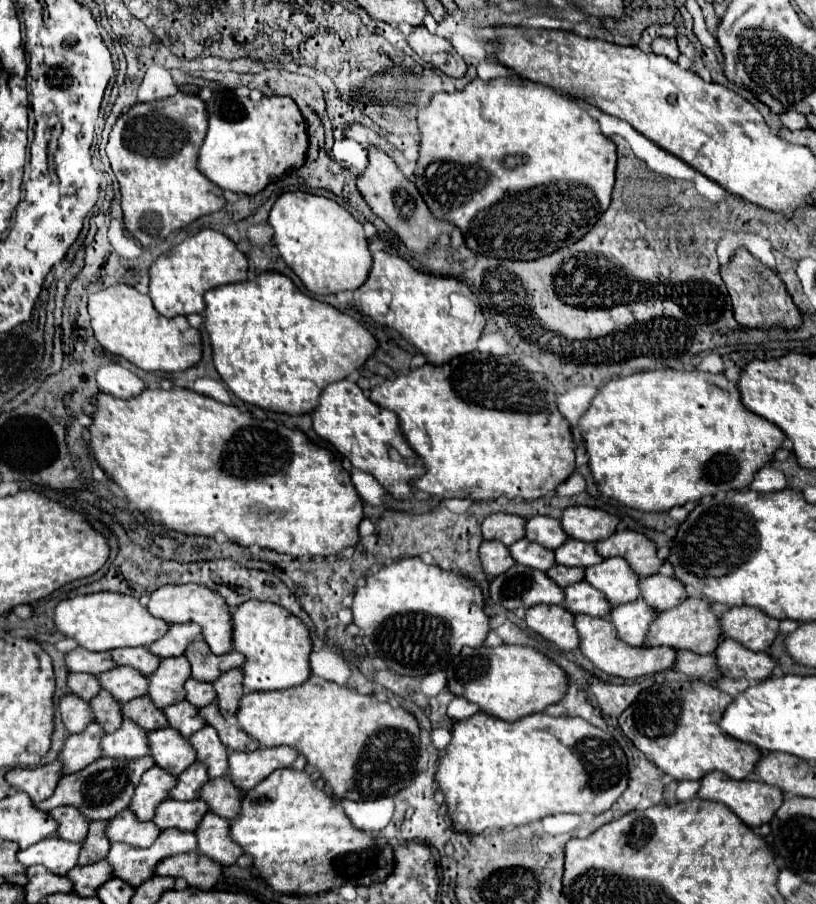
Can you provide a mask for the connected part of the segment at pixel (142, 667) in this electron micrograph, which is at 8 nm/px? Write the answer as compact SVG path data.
M140 646L138 648L116 648L110 654L116 666L130 666L138 670L142 676L150 676L160 662L156 656L150 656L150 652L146 652L146 648L140 648Z

